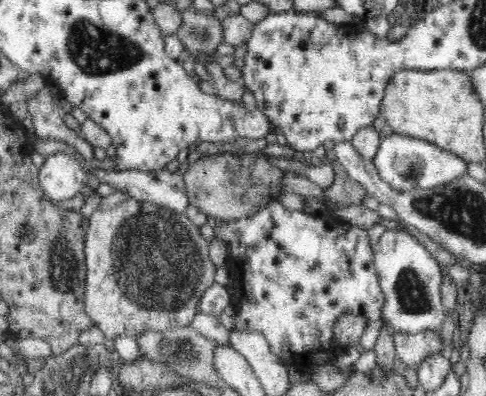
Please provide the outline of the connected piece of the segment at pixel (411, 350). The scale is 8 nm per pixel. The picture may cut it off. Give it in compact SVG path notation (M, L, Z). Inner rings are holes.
M436 330L396 333L393 338L398 357L410 366L420 364L428 355L436 354L441 349Z

